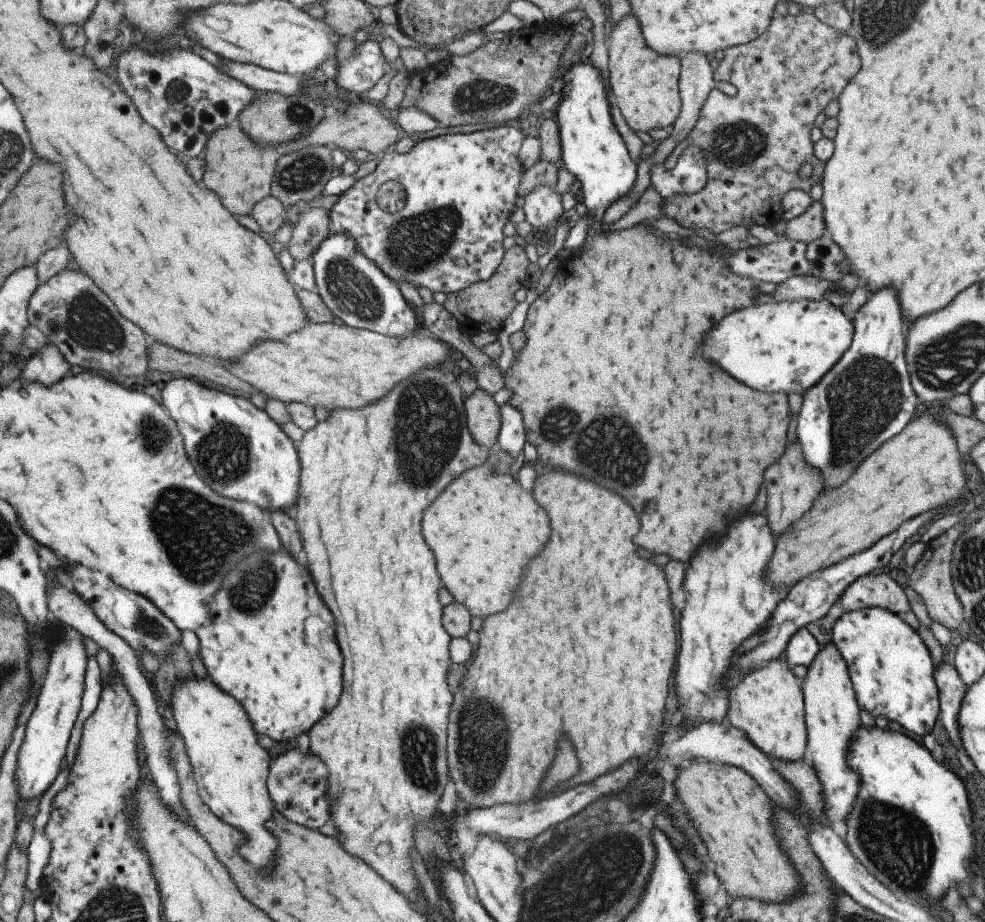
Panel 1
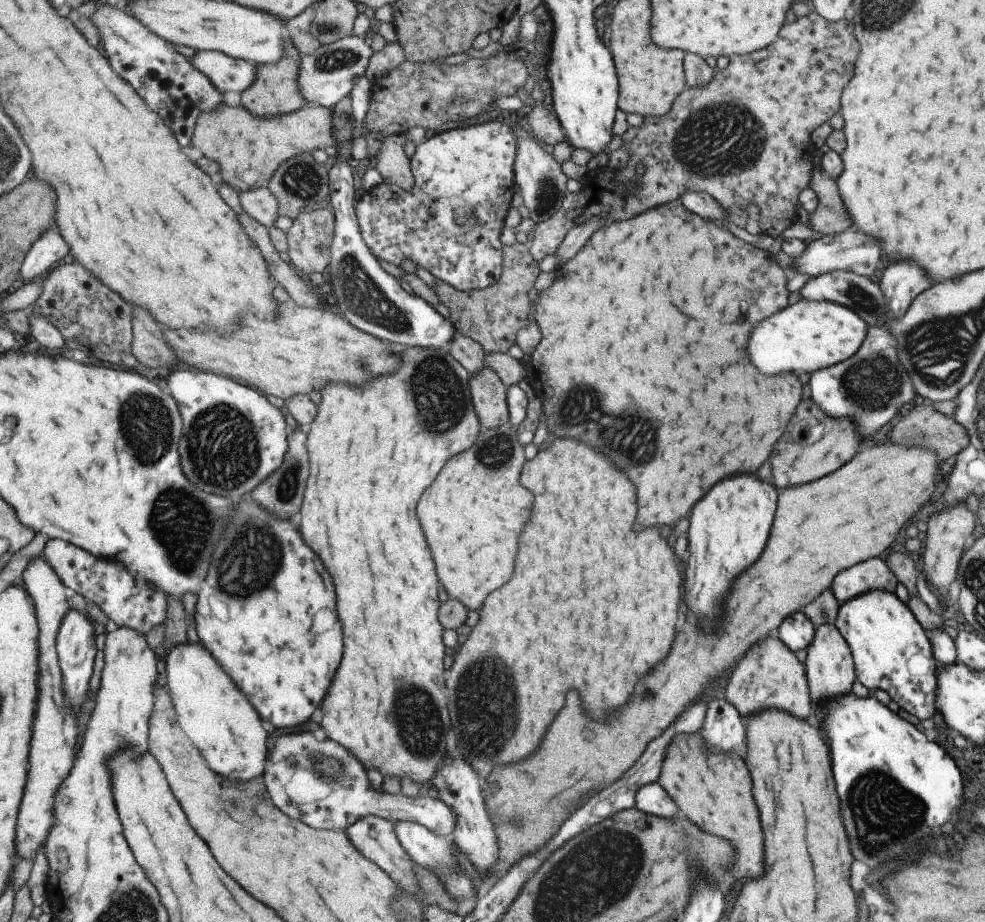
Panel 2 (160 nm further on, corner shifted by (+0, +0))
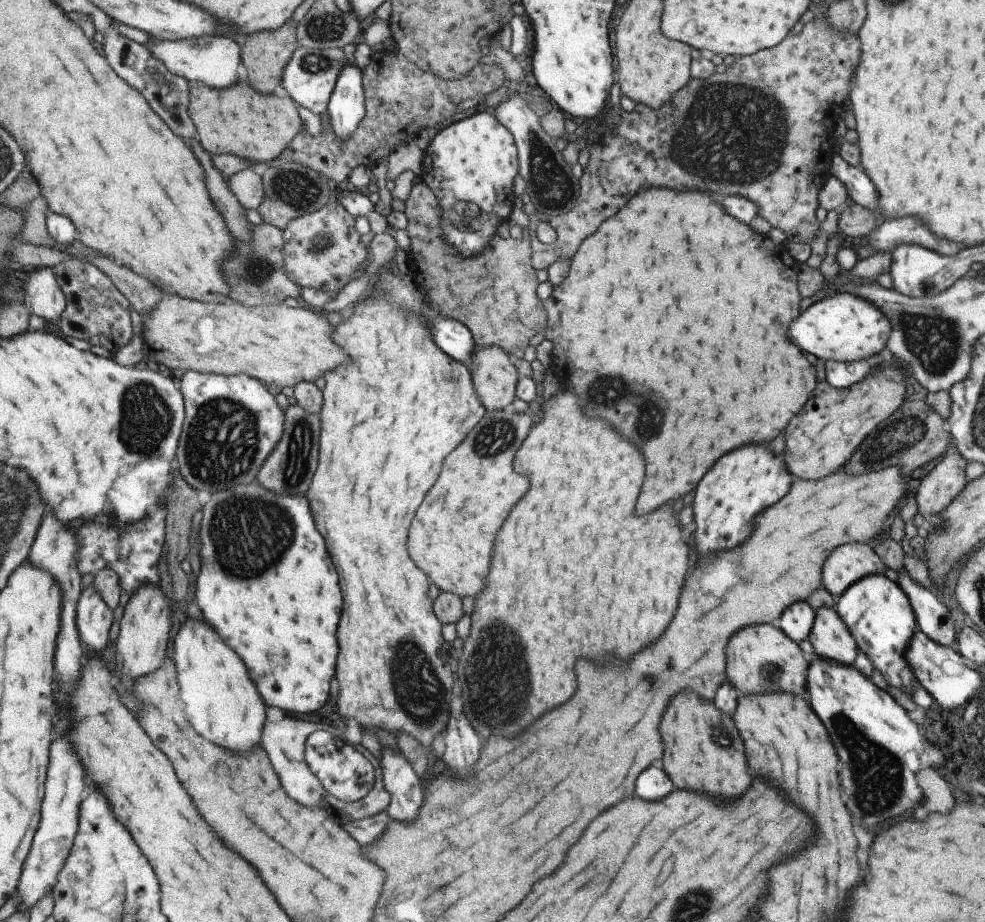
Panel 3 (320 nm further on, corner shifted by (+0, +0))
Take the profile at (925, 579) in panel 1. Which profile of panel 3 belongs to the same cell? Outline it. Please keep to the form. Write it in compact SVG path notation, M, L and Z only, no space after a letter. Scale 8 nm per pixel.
M949 436L949 444L941 460L915 487L915 506L930 526L936 527L942 523L938 518L938 512L963 490L966 483L965 465L964 458Z

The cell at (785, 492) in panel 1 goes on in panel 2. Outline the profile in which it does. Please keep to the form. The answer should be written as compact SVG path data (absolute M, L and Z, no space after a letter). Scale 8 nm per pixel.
M810 398L800 400L796 406L793 416L789 419L789 424L783 432L783 436L779 436L779 440L775 442L773 454L769 456L772 470L773 486L777 490L783 490L787 487L797 487L800 484L810 483L817 480L833 470L837 470L842 464L845 464L856 452L864 446L862 440L856 433L856 428L849 419L832 419L828 417Z

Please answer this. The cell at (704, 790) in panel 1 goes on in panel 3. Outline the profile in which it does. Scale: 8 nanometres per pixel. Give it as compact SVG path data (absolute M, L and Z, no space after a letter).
M691 690L677 692L661 716L659 736L663 740L663 770L675 788L691 788L727 798L735 798L749 788L751 778L747 774L743 742L731 718L721 714L713 702L699 700Z

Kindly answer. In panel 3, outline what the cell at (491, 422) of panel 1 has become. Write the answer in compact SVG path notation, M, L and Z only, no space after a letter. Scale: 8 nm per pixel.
M496 346L475 350L471 356L472 383L485 411L510 408L518 372L510 356Z

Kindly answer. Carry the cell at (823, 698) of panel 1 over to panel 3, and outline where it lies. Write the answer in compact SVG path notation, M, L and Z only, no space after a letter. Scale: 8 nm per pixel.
M816 608L808 639L815 656L836 663L853 664L858 646L834 608Z

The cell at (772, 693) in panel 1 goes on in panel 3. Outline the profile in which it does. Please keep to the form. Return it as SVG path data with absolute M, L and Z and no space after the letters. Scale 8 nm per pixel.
M755 623L751 628L733 632L727 642L727 680L739 690L739 694L761 694L779 691L806 698L806 668L808 662L798 643L791 640L773 623Z

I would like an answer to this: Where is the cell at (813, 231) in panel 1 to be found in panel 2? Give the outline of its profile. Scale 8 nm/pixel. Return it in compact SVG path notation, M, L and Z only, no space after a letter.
M813 166L808 187L818 196L818 205L810 214L811 224L807 226L819 235L839 234L852 228L852 220L836 190L835 180L825 175L820 166Z

